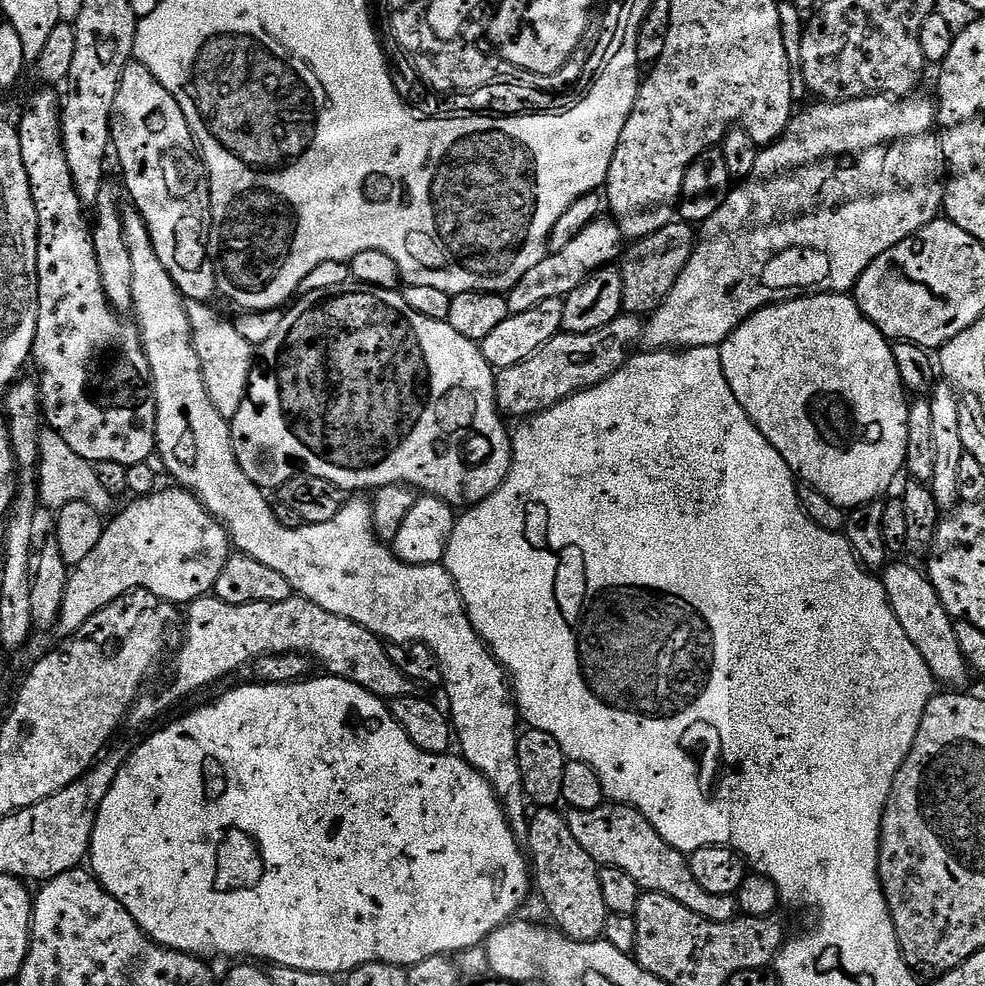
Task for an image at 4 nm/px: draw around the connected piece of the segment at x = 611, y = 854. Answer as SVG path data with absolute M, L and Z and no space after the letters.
M606 802L598 810L589 812L569 811L566 819L570 834L600 866L611 866L630 874L644 892L661 892L674 902L682 902L686 910L694 910L707 920L726 922L738 915L735 896L710 894L698 886L692 873L689 857L676 848L671 848L654 830L654 826L636 808L626 804Z

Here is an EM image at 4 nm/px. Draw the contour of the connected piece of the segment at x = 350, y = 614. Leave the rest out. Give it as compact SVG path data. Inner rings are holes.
M147 247L136 248L132 254L132 307L134 309L134 317L136 316L135 323L138 325L139 331L139 343L144 349L144 358L147 361L148 368L152 371L152 376L158 376L158 382L160 382L160 376L166 376L170 378L174 384L174 388L178 388L178 396L186 396L186 398L178 398L178 400L188 400L188 412L196 412L196 416L192 416L192 420L184 420L186 422L186 430L184 430L184 436L176 448L176 456L182 464L182 470L198 470L194 472L194 480L188 488L188 491L192 495L199 498L201 504L208 509L211 516L215 516L225 528L228 529L228 535L231 543L236 544L241 553L245 556L253 556L258 558L258 562L262 562L266 566L270 566L270 570L278 570L278 574L282 574L282 578L286 578L286 582L290 582L293 593L305 596L310 602L314 602L318 606L322 606L322 610L330 610L330 614L338 614L342 618L352 620L356 624L361 624L366 630L370 630L376 636L380 637L385 642L391 642L394 644L425 644L429 650L438 658L440 663L440 679L442 681L442 689L448 695L448 704L446 703L447 711L450 713L450 723L454 729L455 735L458 737L458 748L462 753L465 760L476 769L477 772L482 773L485 780L491 784L495 790L497 797L501 800L505 813L509 819L509 823L512 825L512 830L518 838L525 837L528 832L528 799L524 794L524 787L522 786L522 774L520 773L520 767L518 766L518 758L516 757L516 742L518 739L518 727L516 728L516 720L518 724L518 709L514 703L514 692L510 687L509 677L506 675L506 669L495 656L492 655L491 648L484 643L482 637L480 637L474 630L474 626L470 622L468 617L468 609L464 606L464 600L460 597L459 590L456 589L456 583L448 569L444 567L443 563L439 564L406 564L399 556L396 555L395 551L385 541L380 539L380 535L376 532L376 522L374 519L374 508L371 503L368 504L364 500L352 500L349 499L343 510L334 518L330 518L330 522L322 522L321 524L305 524L303 528L287 528L282 526L278 522L273 505L268 505L268 500L265 493L258 485L252 484L250 478L246 478L246 474L242 470L242 466L238 466L238 458L234 454L234 446L232 445L232 430L229 421L222 418L222 414L218 414L218 410L214 410L214 402L210 402L210 394L206 390L206 382L204 381L204 375L200 372L200 363L198 362L198 354L196 353L196 347L192 345L192 331L190 330L190 322L188 321L188 309L186 307L185 297L181 296L176 290L176 283L170 278L170 274L166 270L166 266L162 266L162 262L156 257L156 253L149 250Z

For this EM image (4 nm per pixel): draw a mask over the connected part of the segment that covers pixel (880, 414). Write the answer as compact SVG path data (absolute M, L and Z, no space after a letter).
M851 295L801 296L799 300L785 300L779 304L769 304L767 308L759 308L753 316L742 321L725 338L723 344L719 345L719 349L722 370L726 374L726 382L730 382L730 390L734 390L734 398L738 398L742 410L746 410L746 414L758 426L761 434L772 443L774 450L778 450L778 454L782 454L782 458L803 483L826 494L826 498L830 498L830 502L834 502L839 508L851 510L859 508L861 504L873 503L895 482L896 475L905 467L910 396L900 377L900 371L892 353L892 344L888 337L882 335L864 317L863 310L857 306Z

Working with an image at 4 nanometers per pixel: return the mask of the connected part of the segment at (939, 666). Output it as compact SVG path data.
M889 563L882 572L882 583L890 606L902 622L902 630L906 630L906 638L918 646L918 654L926 658L926 666L930 666L933 677L937 681L945 680L945 685L952 686L955 680L960 680L966 673L964 656L956 641L956 628L953 617L942 606L931 580L923 571L911 568L908 564Z

